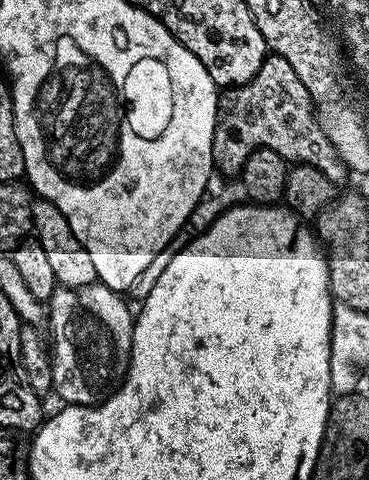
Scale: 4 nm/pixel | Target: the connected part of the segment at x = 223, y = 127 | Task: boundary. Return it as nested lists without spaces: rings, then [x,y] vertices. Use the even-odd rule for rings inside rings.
[[[271,53],[264,56],[258,73],[250,82],[229,87],[219,96],[212,138],[215,170],[229,177],[239,176],[250,153],[263,147],[274,149],[274,153],[287,159],[289,164],[305,163],[307,167],[318,169],[337,185],[343,185],[350,178],[348,167],[320,128],[314,100],[306,85],[298,81],[298,73],[290,69],[286,57]]]

